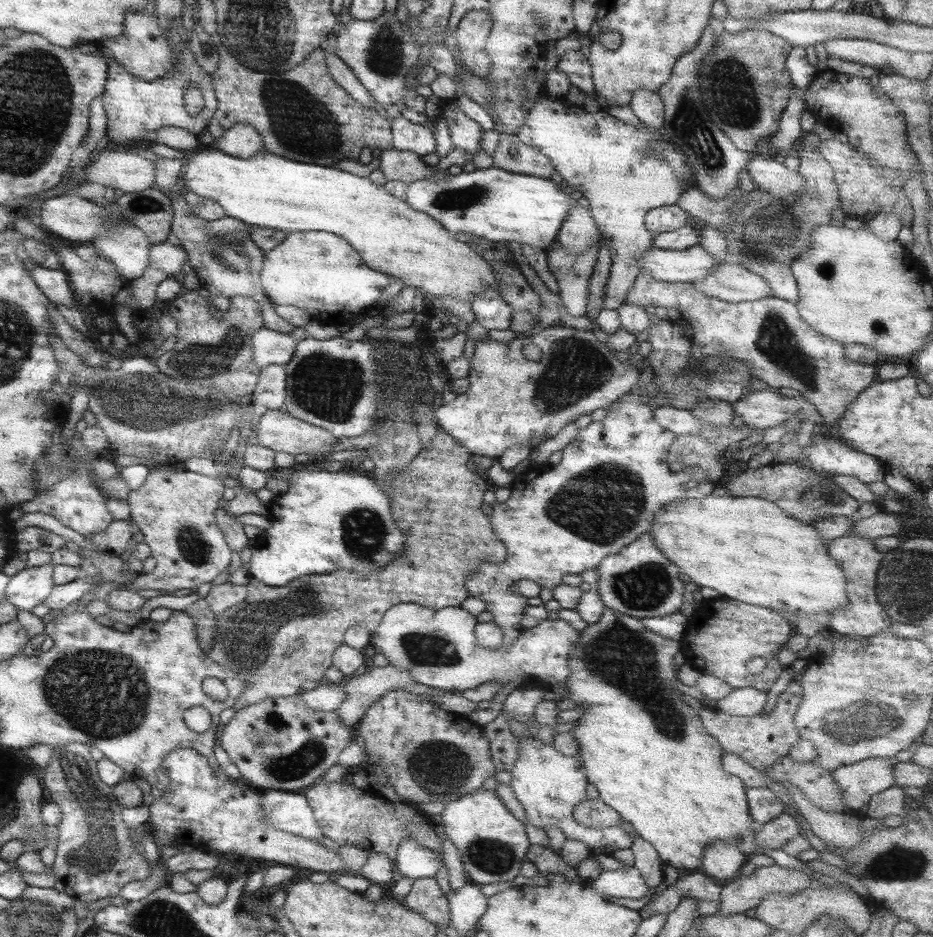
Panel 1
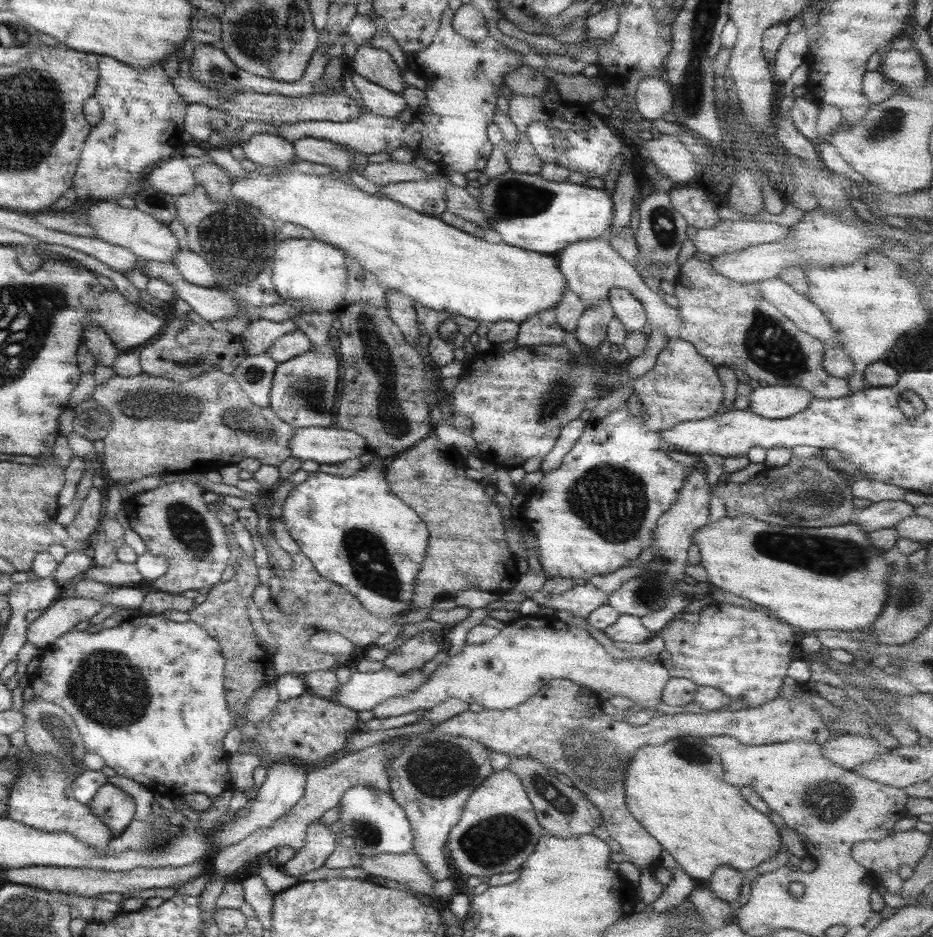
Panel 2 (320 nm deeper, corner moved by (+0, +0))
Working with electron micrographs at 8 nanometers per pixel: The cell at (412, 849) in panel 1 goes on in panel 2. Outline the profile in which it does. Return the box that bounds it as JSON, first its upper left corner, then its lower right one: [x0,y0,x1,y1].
[337,783,412,856]

